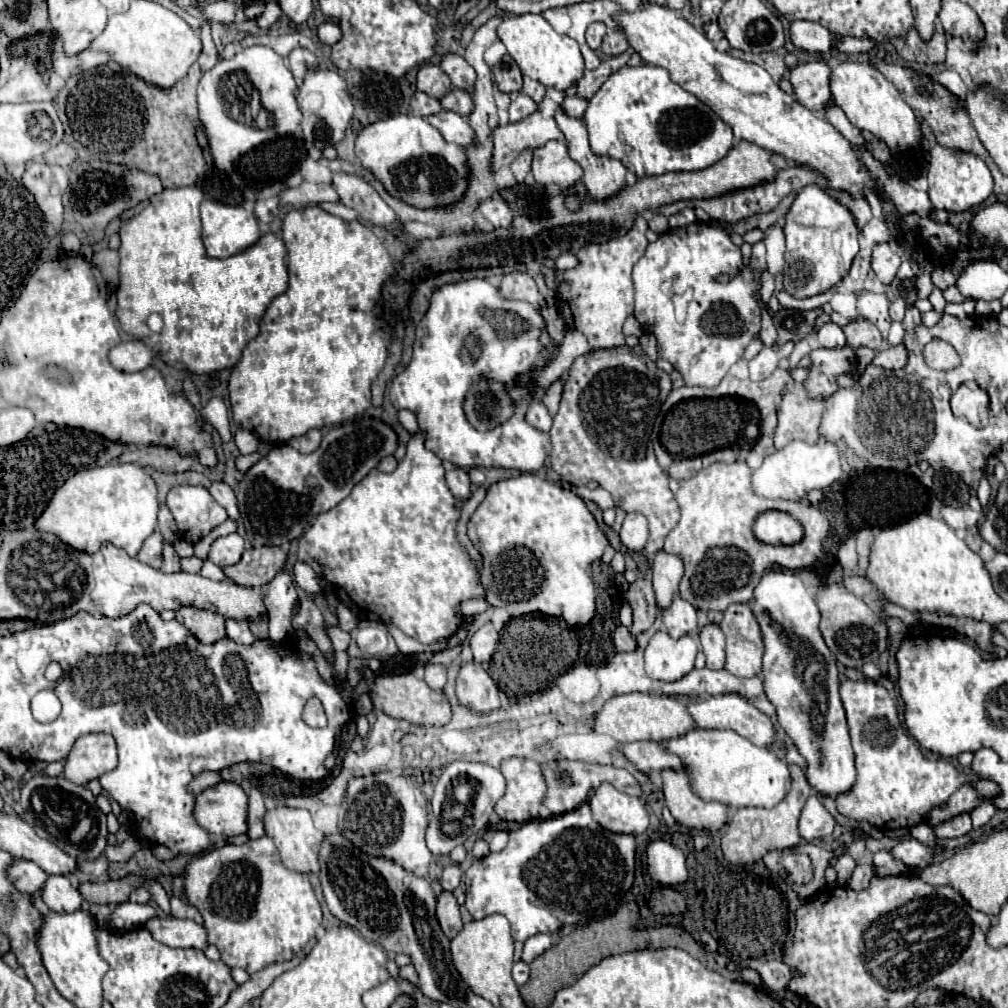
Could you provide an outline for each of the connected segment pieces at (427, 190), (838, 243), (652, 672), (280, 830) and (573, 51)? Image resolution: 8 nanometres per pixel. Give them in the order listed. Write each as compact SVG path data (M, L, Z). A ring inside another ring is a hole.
M395 114L365 126L355 140L355 154L361 160L361 164L383 182L391 196L401 198L403 202L417 208L451 204L459 200L467 188L467 162L461 146L445 142L445 138L441 138L441 132L435 126L431 126L425 118L415 114Z
M809 184L799 190L787 220L785 220L785 268L783 268L783 284L785 290L795 298L815 296L819 292L835 286L849 270L859 244L859 228L855 224L853 212L843 206L839 200L831 198L819 184Z
M655 632L645 648L645 670L649 678L673 682L693 670L699 642L685 634L685 638L669 638L665 632Z
M275 806L265 812L265 834L273 838L281 860L287 868L297 872L319 872L317 852L323 840L323 834L315 828L311 814L305 808L289 808L289 806Z
M541 14L507 16L497 28L497 36L521 68L521 72L533 80L539 80L543 86L567 90L573 82L579 82L585 72L579 44L565 34L557 34Z

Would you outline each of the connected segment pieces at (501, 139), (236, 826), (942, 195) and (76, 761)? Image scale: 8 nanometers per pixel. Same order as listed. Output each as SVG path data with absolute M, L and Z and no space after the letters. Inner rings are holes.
M533 112L519 122L509 122L505 126L493 128L493 158L489 168L497 172L503 166L509 166L519 152L525 148L539 148L549 140L563 142L565 136L557 128L553 118L543 118L541 112Z
M219 782L195 796L193 816L199 826L215 836L237 836L247 832L247 794L239 784Z
M919 122L923 136L925 135L926 147L929 151L929 168L927 168L927 178L929 178L929 198L933 208L937 210L949 210L949 212L963 212L973 206L983 204L991 192L993 192L993 176L987 168L987 164L977 158L975 154L963 152L963 150L949 150L941 146L930 138L931 128L927 122ZM931 159L931 160L930 160Z
M85 734L73 744L69 756L65 758L63 776L79 786L87 786L91 780L113 770L115 766L115 740L109 734Z

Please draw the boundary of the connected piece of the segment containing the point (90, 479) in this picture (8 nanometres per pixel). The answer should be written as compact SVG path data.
M108 464L77 472L49 500L45 512L37 518L37 530L55 534L61 542L79 552L93 554L103 542L123 548L129 556L137 556L145 538L155 532L159 514L157 484L137 464Z

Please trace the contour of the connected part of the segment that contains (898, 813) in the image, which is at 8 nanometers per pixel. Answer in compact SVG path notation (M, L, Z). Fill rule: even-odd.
M875 680L841 682L841 700L847 712L851 744L857 756L857 782L851 792L837 796L837 810L851 820L865 820L879 830L911 828L929 818L933 806L945 806L949 796L961 786L973 784L979 798L999 798L1001 788L989 778L977 778L969 770L959 770L941 756L925 756L913 736L903 728L895 700Z

